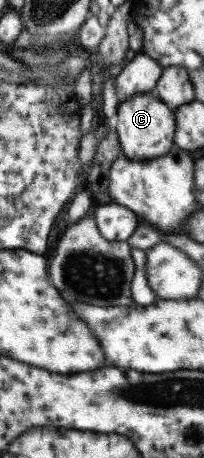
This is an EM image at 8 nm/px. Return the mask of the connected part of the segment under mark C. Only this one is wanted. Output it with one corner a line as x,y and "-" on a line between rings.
152,92
134,93
132,99
119,103
117,107
116,116
119,118
117,122
116,132
119,134
120,143
123,147
123,153
132,160
152,159
166,155
172,145
172,133
174,133
174,115
165,104
158,97
153,95

